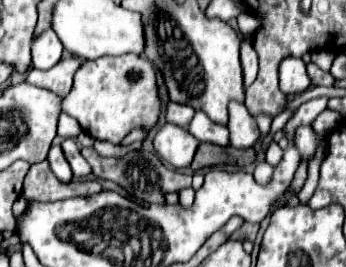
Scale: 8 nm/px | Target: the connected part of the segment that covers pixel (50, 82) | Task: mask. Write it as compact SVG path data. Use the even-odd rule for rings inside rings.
M66 57L66 59L60 59L60 63L56 63L56 67L48 69L48 71L30 69L26 75L26 81L34 83L38 87L56 91L60 97L66 97L72 87L74 71L78 71L80 65L84 65L84 61L86 59L80 59L80 57Z

